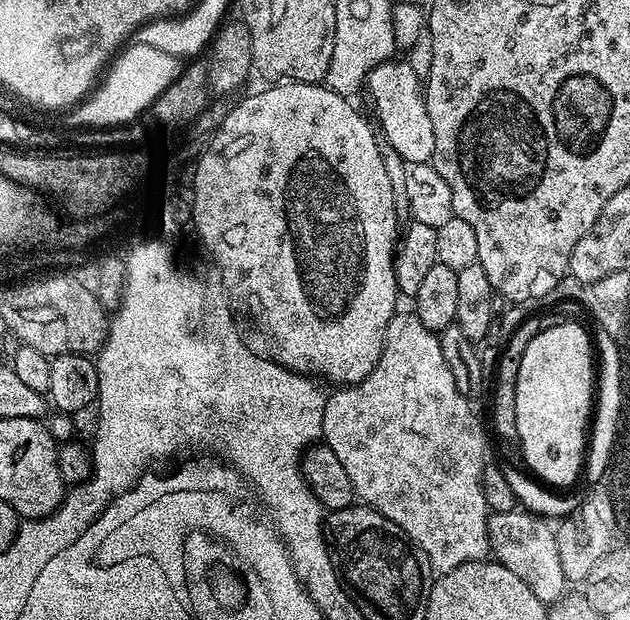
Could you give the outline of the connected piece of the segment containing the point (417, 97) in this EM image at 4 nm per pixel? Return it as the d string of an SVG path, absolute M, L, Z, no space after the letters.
M393 59L376 65L366 78L366 93L367 89L372 109L376 112L375 124L387 145L394 147L409 166L431 162L434 127L430 127L430 111L426 111L422 79L414 73L407 60Z

